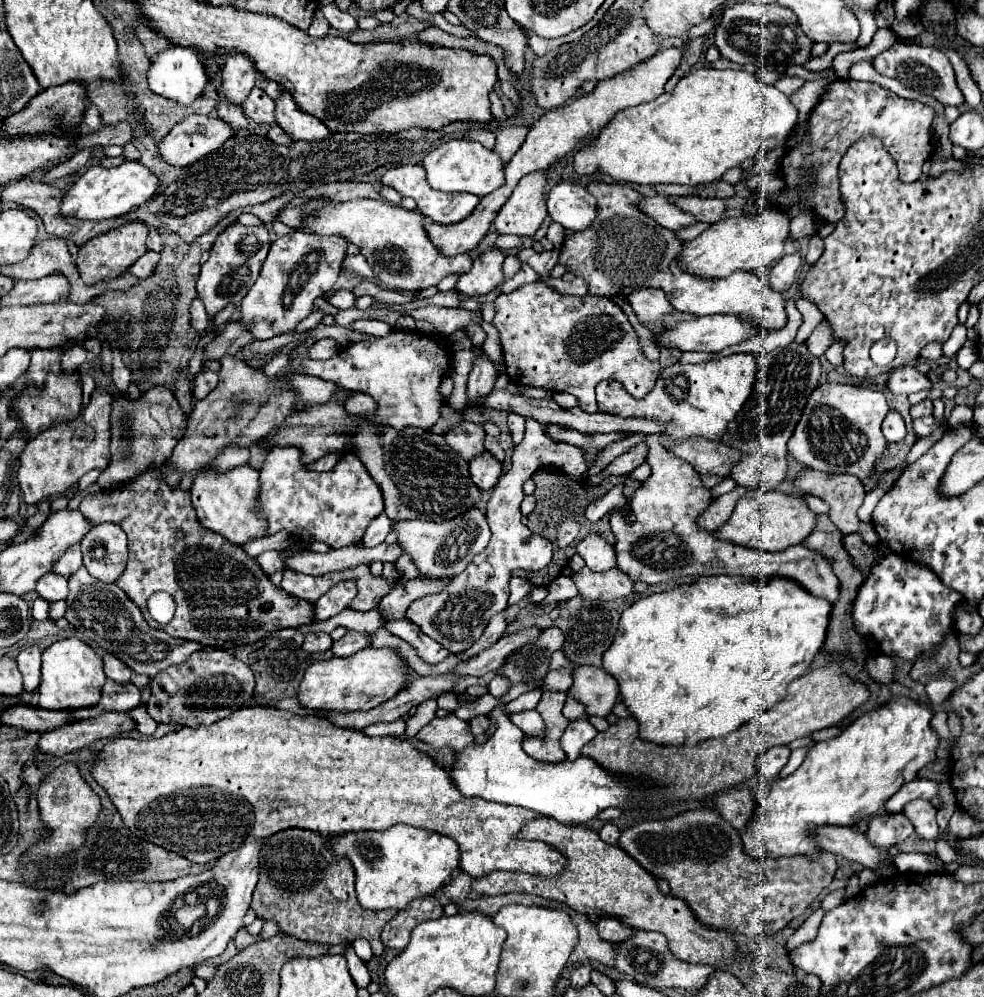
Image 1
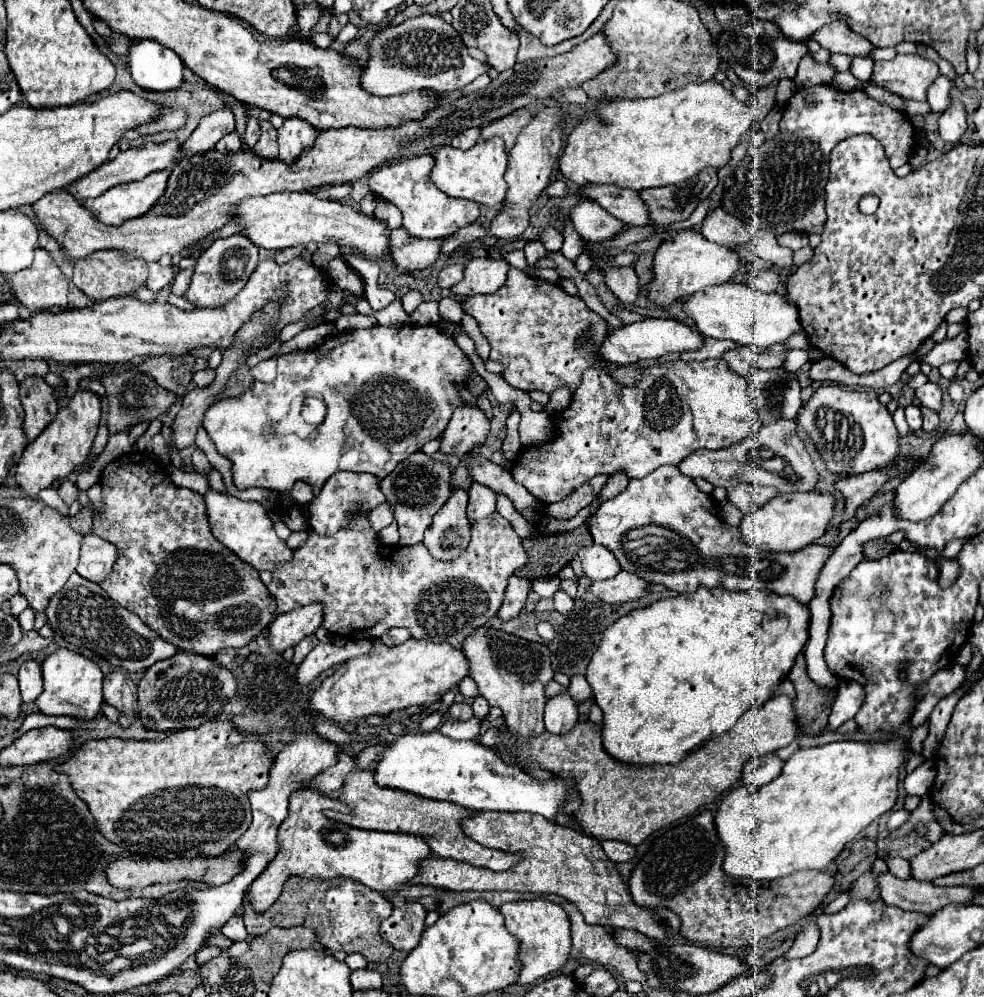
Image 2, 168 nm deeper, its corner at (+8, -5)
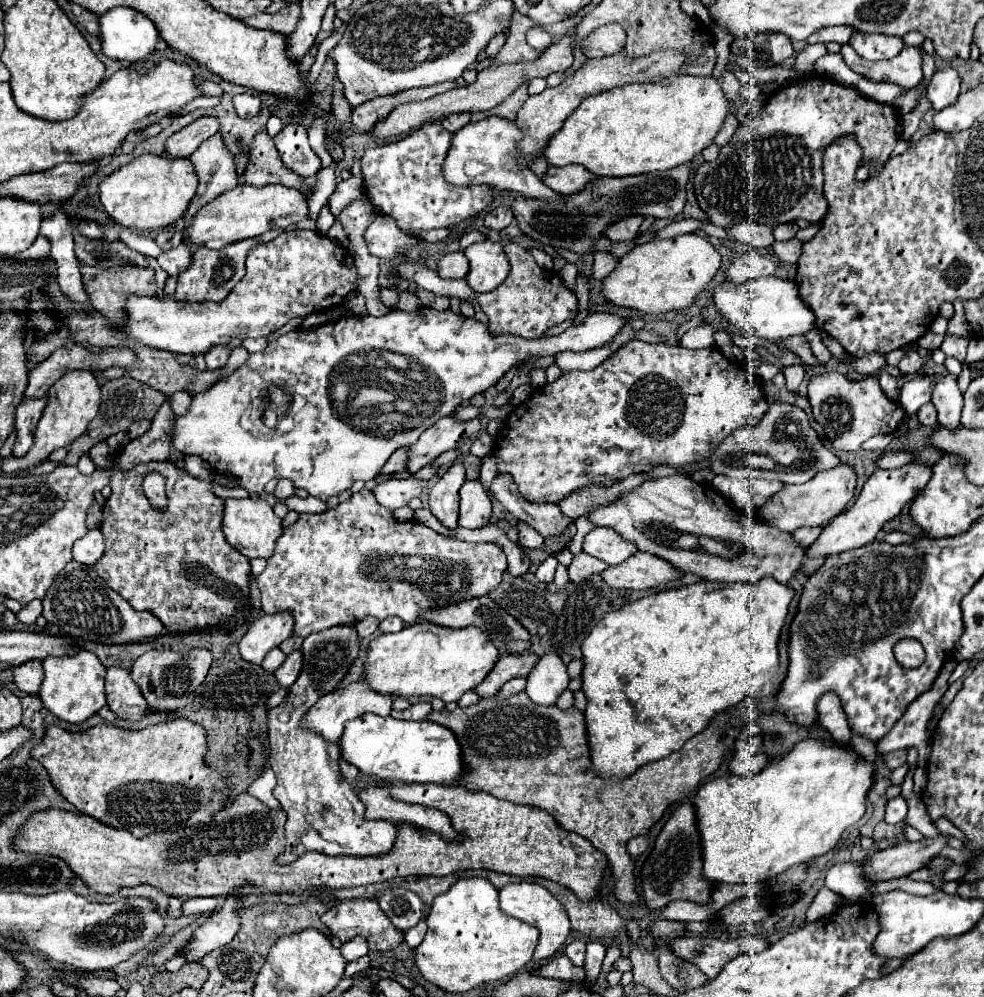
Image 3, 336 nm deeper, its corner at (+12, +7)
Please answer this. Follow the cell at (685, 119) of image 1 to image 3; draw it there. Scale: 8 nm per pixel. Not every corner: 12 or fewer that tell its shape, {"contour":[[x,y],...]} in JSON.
{"contour":[[713,77],[589,95],[547,143],[599,177],[689,163],[729,113]]}

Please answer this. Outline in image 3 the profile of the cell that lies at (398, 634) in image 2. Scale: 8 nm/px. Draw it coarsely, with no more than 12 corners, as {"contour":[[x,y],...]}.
{"contour":[[399,617],[379,623],[381,633],[397,633],[403,627]]}

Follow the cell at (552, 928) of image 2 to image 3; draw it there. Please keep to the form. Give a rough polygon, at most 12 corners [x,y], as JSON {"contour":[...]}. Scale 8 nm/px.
{"contour":[[539,883],[499,891],[503,913],[539,929],[533,961],[561,949],[571,927]]}

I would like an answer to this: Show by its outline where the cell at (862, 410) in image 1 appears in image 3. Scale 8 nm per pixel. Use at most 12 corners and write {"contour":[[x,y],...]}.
{"contour":[[811,377],[807,399],[837,451],[893,433],[905,415],[877,377]]}

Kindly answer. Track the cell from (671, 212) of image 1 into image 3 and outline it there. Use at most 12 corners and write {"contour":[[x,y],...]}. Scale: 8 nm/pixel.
{"contour":[[581,165],[549,167],[543,183],[575,195],[595,183]]}

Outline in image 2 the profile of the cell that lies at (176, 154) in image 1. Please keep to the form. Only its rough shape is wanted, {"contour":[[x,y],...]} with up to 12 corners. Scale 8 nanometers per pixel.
{"contour":[[177,141],[121,151],[65,191],[99,197],[109,187],[171,167]]}

